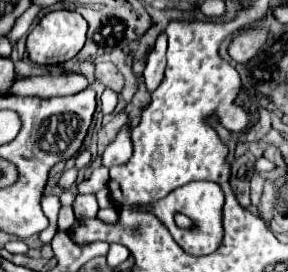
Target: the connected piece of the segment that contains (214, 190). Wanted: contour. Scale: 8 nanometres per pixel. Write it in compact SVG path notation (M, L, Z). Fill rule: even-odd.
M193 181L175 189L171 195L167 195L165 199L157 201L157 203L149 203L149 205L137 205L137 211L147 211L151 215L155 215L173 235L173 239L189 253L189 255L207 255L213 253L223 239L223 227L221 227L221 209L223 209L223 191L217 183L211 181ZM175 211L185 213L193 225L187 229L181 229L175 225L173 215Z

